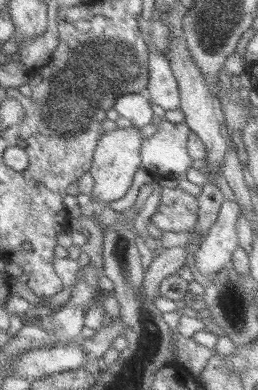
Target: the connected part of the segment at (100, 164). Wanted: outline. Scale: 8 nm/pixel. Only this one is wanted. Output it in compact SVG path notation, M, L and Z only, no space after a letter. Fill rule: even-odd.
M121 123L118 129L105 131L103 136L99 137L90 165L90 173L94 180L91 200L97 199L109 207L110 202L118 201L126 195L135 172L141 166L142 142L143 136L139 129L127 123Z

